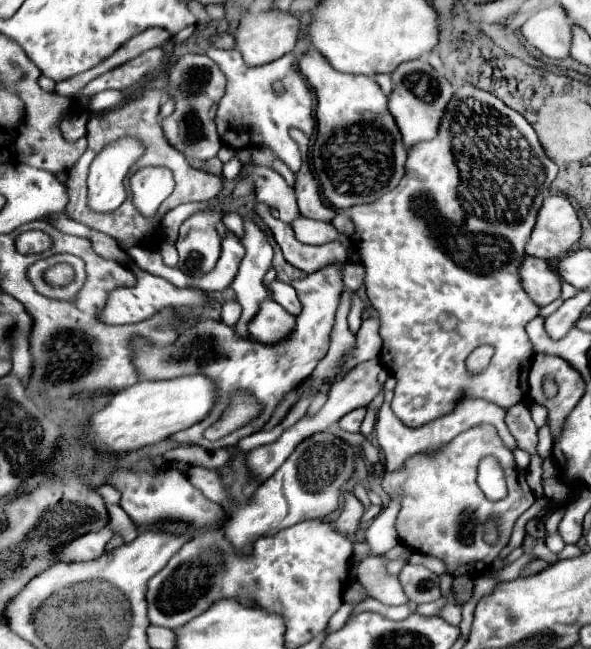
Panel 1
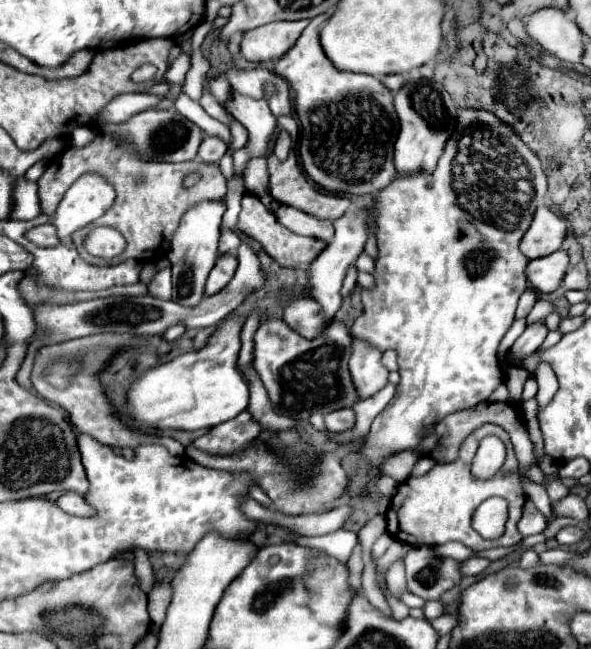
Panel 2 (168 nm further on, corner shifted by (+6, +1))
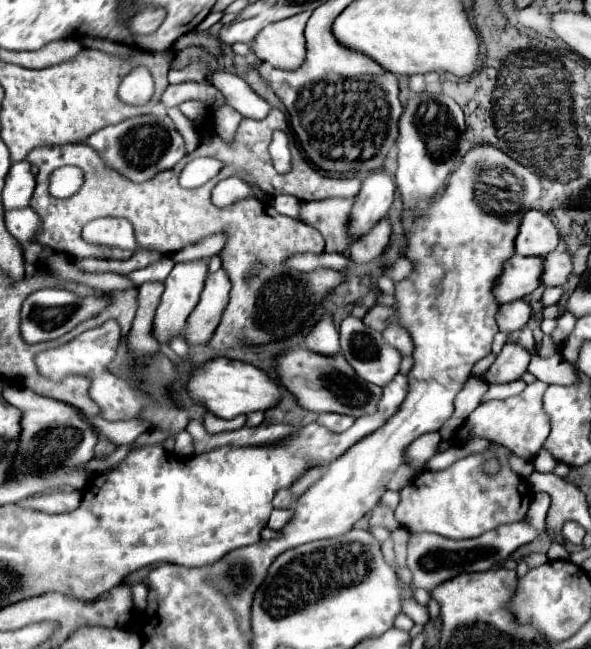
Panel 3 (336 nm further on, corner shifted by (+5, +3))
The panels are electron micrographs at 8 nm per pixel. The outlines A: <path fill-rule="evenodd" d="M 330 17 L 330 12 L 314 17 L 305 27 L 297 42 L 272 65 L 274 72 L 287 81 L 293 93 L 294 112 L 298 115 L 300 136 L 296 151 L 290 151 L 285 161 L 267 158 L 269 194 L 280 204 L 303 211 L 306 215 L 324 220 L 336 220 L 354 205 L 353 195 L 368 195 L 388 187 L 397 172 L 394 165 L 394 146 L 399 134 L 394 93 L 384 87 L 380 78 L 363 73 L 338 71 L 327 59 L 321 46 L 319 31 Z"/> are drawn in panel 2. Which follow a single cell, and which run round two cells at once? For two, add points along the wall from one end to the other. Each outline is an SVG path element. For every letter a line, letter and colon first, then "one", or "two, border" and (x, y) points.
A: two, border (297, 153), (301, 169), (320, 188), (327, 192), (345, 195), (352, 199)

